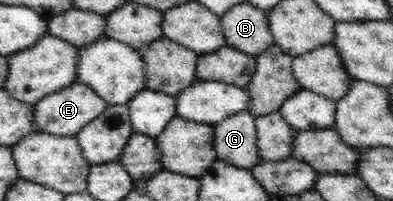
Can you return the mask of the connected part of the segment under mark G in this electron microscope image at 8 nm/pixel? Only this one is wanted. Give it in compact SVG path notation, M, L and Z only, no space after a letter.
M248 111L231 114L213 125L213 149L216 151L217 158L228 161L236 167L250 170L255 164L264 161L258 156L256 141L255 116Z

